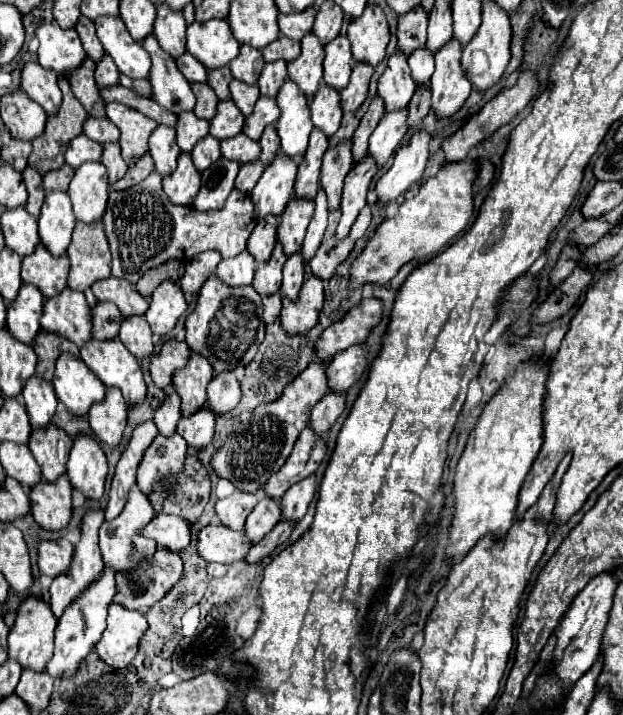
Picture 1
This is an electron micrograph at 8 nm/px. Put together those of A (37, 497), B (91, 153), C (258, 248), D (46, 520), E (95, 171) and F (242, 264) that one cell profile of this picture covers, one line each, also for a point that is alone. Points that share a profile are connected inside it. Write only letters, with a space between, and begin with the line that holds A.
A D
B
C
E
F

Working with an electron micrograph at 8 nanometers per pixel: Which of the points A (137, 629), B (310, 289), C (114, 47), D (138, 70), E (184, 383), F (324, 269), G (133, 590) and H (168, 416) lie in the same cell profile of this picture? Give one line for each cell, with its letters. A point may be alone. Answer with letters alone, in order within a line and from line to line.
A
B
C D
E
F
G
H

